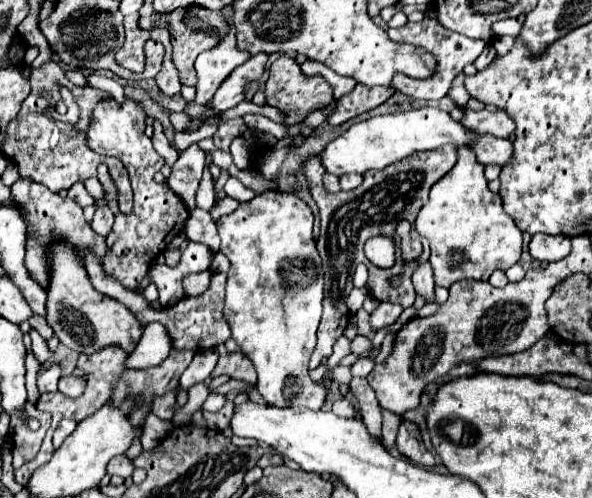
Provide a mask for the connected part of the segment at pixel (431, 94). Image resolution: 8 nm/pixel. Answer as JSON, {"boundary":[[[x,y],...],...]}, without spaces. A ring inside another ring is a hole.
{"boundary":[[[423,18],[421,22],[407,22],[403,28],[397,28],[397,30],[391,30],[391,28],[389,28],[387,34],[389,34],[389,38],[391,38],[393,42],[417,44],[417,46],[429,50],[431,54],[435,54],[435,58],[437,58],[437,70],[435,70],[435,74],[433,74],[431,78],[415,80],[415,78],[397,74],[397,76],[393,78],[393,82],[391,82],[391,86],[393,86],[395,90],[399,90],[399,92],[403,92],[403,94],[407,94],[407,96],[411,96],[411,98],[423,98],[423,100],[441,100],[441,98],[447,94],[447,90],[449,90],[453,78],[455,78],[457,74],[461,74],[463,66],[465,66],[465,64],[473,64],[475,58],[477,58],[477,56],[483,52],[483,48],[487,46],[483,40],[473,40],[473,38],[467,38],[467,36],[463,36],[463,34],[457,34],[457,32],[447,30],[437,18]]]}

